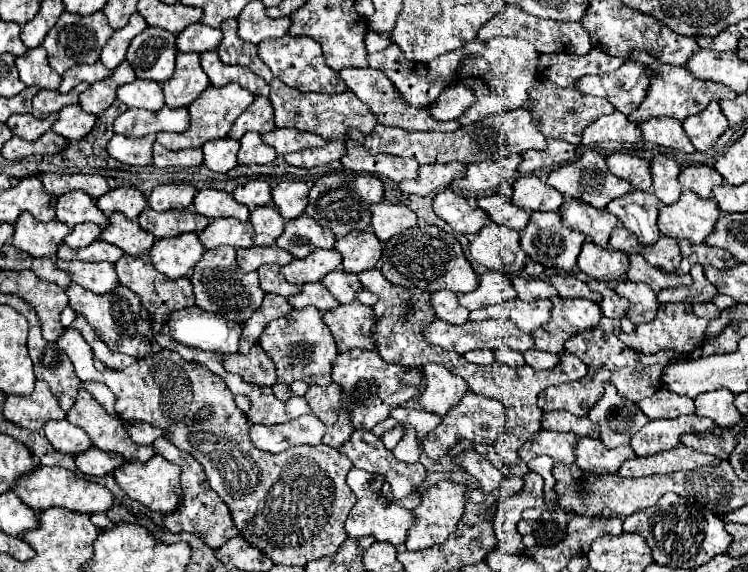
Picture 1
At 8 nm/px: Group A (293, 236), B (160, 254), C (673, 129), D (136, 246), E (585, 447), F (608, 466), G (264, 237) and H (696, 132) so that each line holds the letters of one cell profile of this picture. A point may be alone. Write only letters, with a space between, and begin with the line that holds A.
A
B
C
D
E F
G
H

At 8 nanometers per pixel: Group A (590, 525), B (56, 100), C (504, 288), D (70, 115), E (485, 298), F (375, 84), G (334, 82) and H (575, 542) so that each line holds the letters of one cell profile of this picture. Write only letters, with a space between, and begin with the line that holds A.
A H
B
C E
D
F
G

